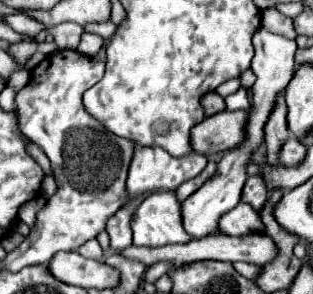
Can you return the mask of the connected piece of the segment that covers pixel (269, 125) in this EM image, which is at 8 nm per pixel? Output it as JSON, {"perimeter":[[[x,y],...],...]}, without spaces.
{"perimeter":[[[284,92],[278,94],[278,100],[274,102],[274,112],[266,120],[264,128],[264,142],[268,148],[268,164],[278,164],[278,150],[286,138],[290,138],[290,130],[286,126],[286,104],[284,104]]]}

